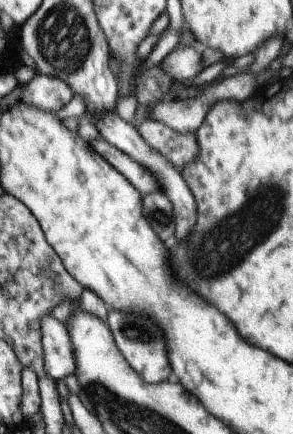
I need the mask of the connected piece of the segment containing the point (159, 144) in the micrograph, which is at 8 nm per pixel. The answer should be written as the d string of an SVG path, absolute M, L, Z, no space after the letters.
M148 119L136 128L144 141L162 154L180 173L195 161L199 153L199 143L195 137L197 130L183 135L170 129L169 125Z

